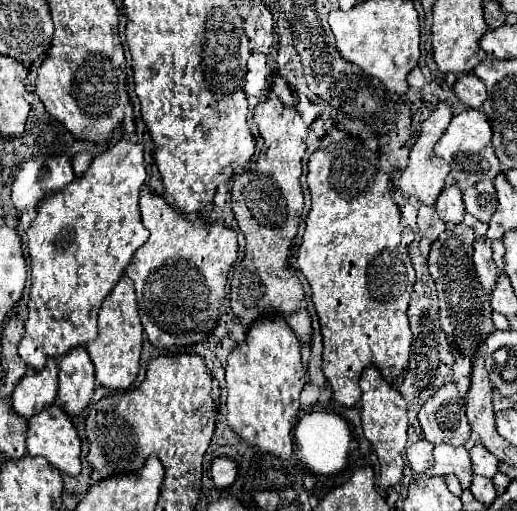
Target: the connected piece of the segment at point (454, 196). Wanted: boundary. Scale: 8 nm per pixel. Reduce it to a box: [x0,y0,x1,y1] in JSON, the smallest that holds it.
[436,185,466,225]

